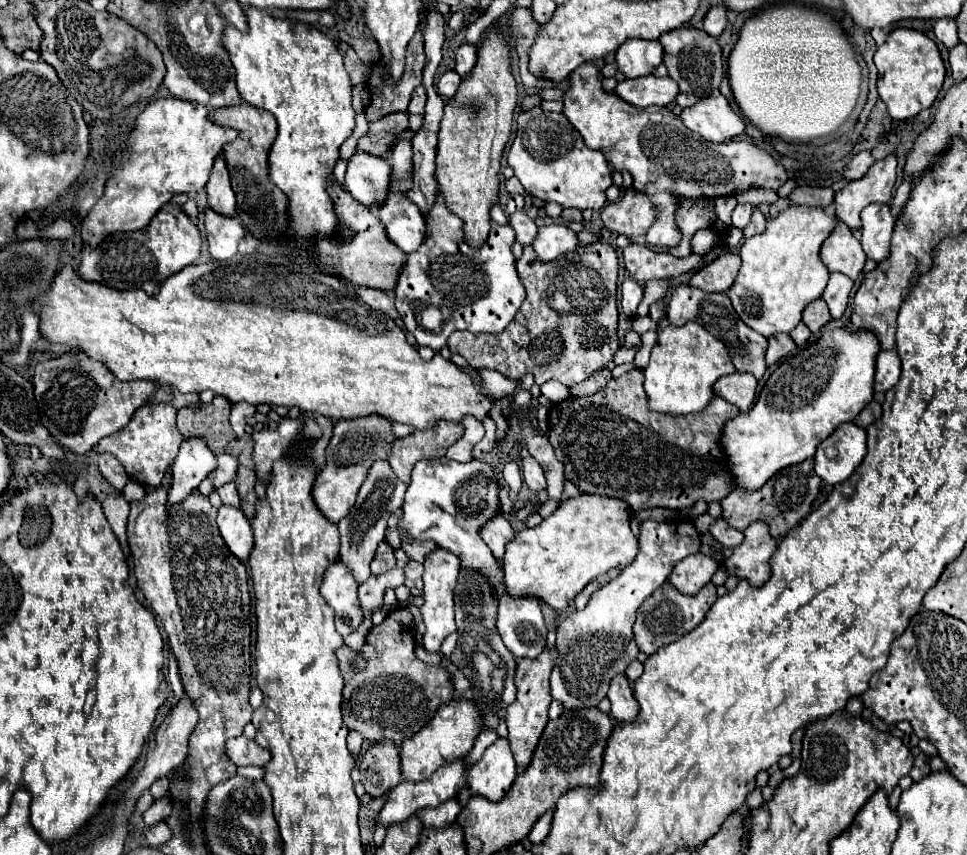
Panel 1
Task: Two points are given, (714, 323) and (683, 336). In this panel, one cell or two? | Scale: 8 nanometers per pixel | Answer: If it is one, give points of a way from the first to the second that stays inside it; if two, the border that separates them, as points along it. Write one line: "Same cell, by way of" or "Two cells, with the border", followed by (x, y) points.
Two cells, with the border (671, 324), (682, 327), (688, 322), (698, 323), (709, 331), (713, 337), (720, 339), (724, 346), (728, 347), (728, 358), (731, 359)

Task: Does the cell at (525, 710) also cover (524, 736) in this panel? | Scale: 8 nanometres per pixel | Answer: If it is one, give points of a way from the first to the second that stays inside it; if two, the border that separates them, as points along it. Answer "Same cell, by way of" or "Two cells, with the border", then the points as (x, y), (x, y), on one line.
Same cell, by way of (515, 727)

